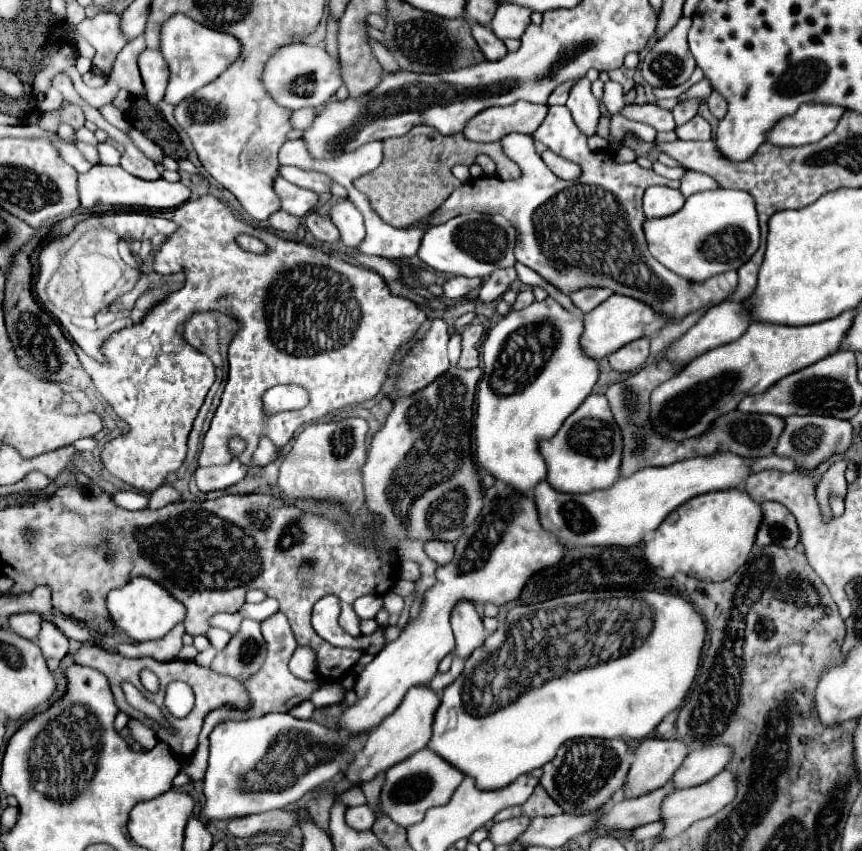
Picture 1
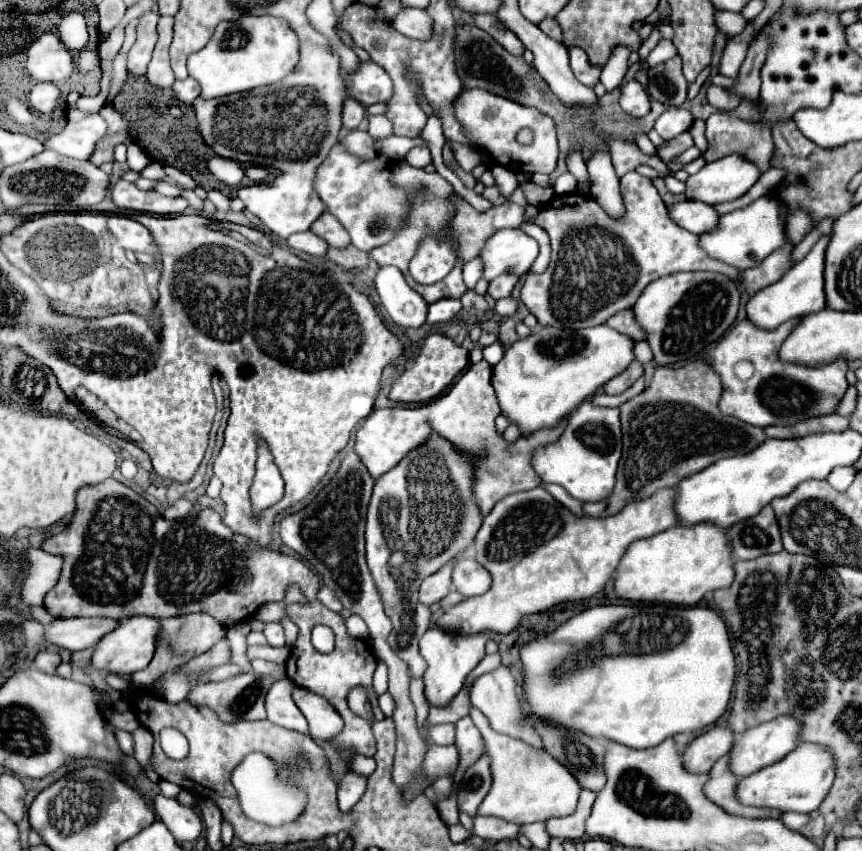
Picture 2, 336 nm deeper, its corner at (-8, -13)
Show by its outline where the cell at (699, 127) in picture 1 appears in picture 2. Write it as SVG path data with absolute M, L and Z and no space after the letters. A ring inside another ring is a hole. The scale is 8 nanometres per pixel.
M714 112L706 120L706 138L708 138L708 152L704 154L706 162L714 162L730 154L740 154L748 162L756 164L762 174L770 170L770 160L774 156L774 140L772 140L772 132L768 130L768 126L762 126L760 122L740 120L732 116L730 112Z

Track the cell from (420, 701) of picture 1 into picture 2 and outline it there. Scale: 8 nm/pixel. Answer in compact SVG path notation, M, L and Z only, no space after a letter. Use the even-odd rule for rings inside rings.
M430 628L420 640L420 654L428 662L424 674L424 694L430 706L446 706L462 688L464 678L478 666L484 658L484 646L488 642L486 634L450 634L440 628Z

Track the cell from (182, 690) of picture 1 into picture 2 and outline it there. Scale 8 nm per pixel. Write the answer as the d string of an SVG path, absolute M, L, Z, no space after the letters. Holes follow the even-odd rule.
M164 728L160 732L160 740L162 740L162 750L170 758L184 758L184 754L188 754L188 740L178 730Z

